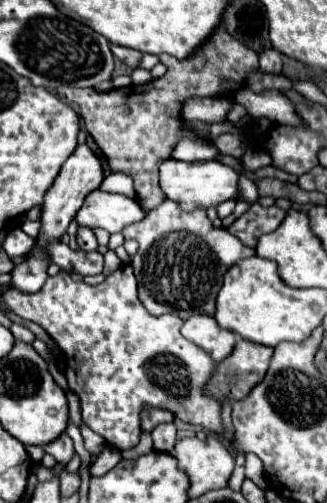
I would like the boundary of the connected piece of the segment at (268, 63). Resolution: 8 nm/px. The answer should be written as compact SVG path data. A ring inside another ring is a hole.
M264 50L260 54L260 72L282 74L282 56L276 50Z

